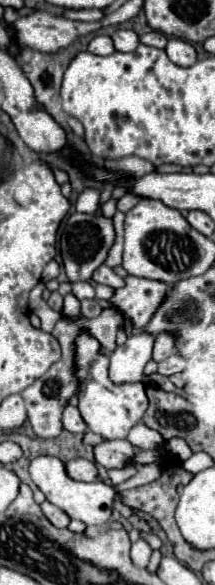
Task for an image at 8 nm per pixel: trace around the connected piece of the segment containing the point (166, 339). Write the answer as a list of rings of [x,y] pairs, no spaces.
[[[159,333],[155,337],[155,349],[153,349],[153,361],[163,361],[167,359],[175,349],[175,339],[169,333]]]

